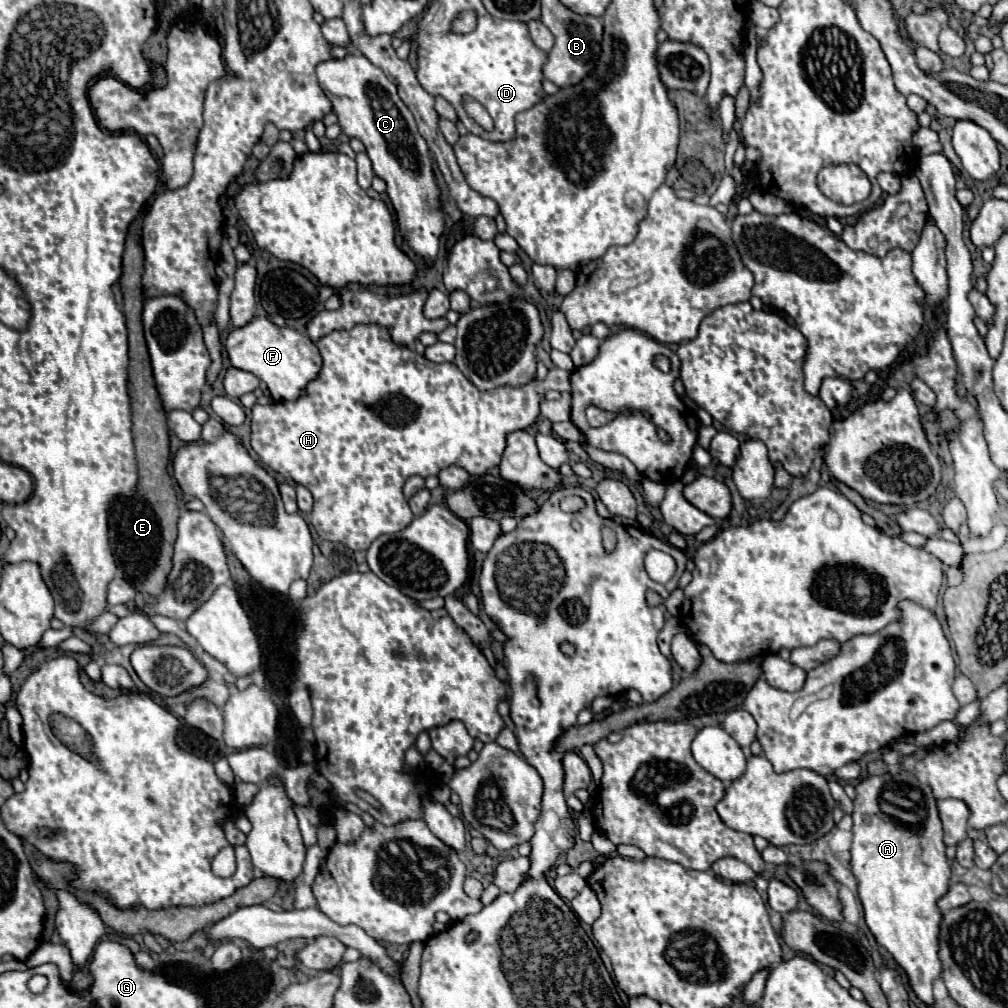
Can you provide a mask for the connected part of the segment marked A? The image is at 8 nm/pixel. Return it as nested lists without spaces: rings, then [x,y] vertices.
[[[890,770],[886,774],[880,774],[880,776],[868,776],[864,778],[858,786],[856,786],[856,798],[854,798],[854,812],[852,812],[852,818],[854,818],[854,828],[852,828],[852,874],[856,876],[858,880],[858,896],[862,900],[862,906],[864,906],[864,916],[866,916],[866,924],[868,928],[872,930],[872,934],[876,936],[878,944],[884,946],[892,956],[894,960],[898,962],[898,966],[902,970],[906,970],[908,978],[910,978],[910,984],[912,984],[912,990],[918,994],[918,998],[926,1004],[932,1004],[934,998],[932,998],[932,980],[940,978],[940,972],[942,972],[942,964],[940,964],[940,958],[938,958],[938,926],[940,926],[940,910],[936,908],[936,900],[948,890],[948,880],[950,880],[950,864],[944,856],[944,848],[946,844],[942,842],[942,824],[940,824],[940,816],[938,816],[938,806],[936,806],[936,798],[930,790],[930,786],[924,786],[912,770]]]

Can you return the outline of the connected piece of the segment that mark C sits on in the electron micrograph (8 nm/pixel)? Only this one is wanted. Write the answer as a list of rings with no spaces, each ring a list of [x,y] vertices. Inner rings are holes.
[[[348,54],[344,58],[320,62],[316,74],[324,94],[338,114],[342,132],[364,142],[376,176],[388,184],[388,196],[394,204],[398,224],[412,250],[424,256],[428,264],[434,262],[438,254],[438,238],[444,230],[444,216],[438,200],[440,190],[432,174],[432,156],[426,140],[418,134],[414,116],[400,100],[396,86],[362,54]]]

